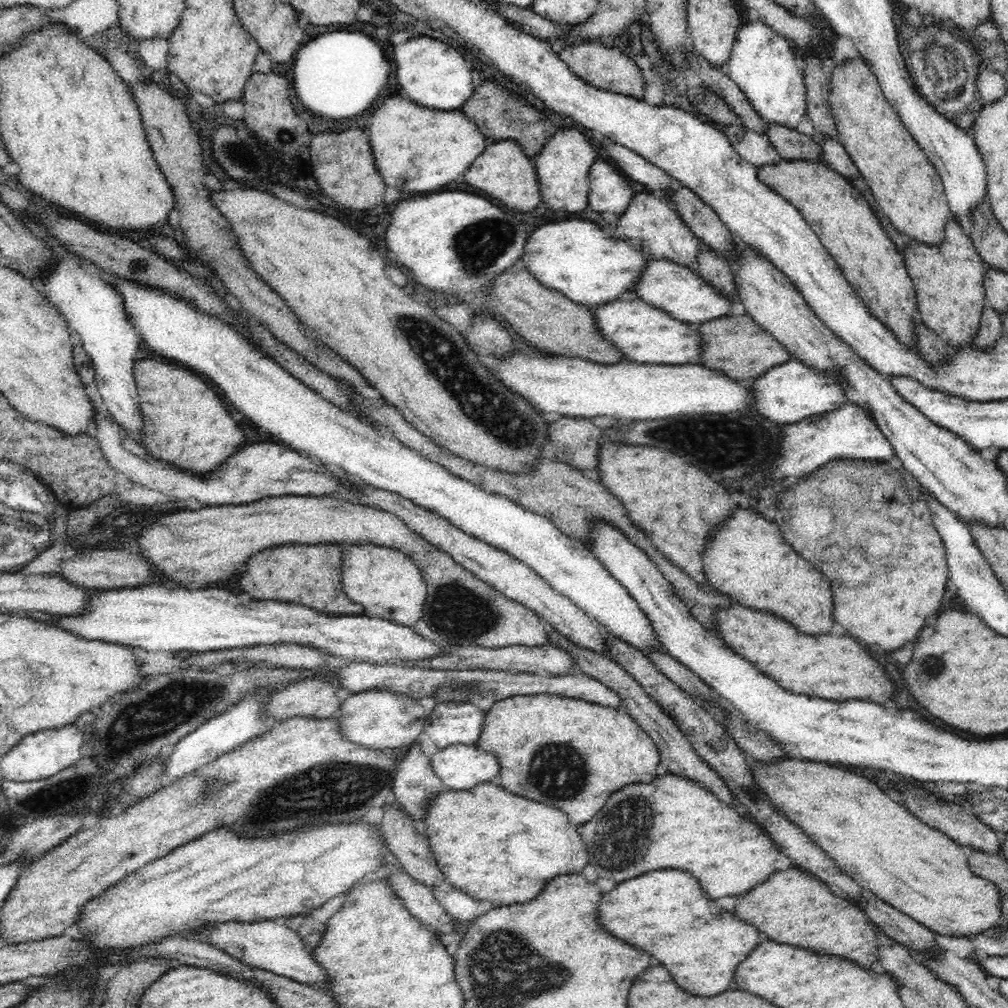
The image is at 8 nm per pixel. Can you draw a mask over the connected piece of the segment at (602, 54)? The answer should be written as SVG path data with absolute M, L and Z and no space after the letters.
M592 41L572 43L557 50L561 60L576 78L598 88L600 91L612 92L642 100L645 94L644 77L636 63L618 47L606 48Z

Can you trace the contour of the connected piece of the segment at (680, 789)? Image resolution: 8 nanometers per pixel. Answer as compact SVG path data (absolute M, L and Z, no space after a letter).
M670 772L658 776L650 784L630 784L614 792L606 806L590 822L582 824L578 832L582 834L584 844L588 844L589 863L600 878L620 882L656 868L690 870L690 874L704 886L706 896L712 900L744 894L756 884L768 880L768 876L774 872L772 862L779 851L774 840L759 825L737 814L712 792Z

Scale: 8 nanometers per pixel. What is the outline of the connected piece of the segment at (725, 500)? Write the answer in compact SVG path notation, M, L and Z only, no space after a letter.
M604 442L597 452L597 474L600 482L625 506L629 519L636 525L661 554L667 556L678 568L683 569L696 581L706 582L704 571L705 540L711 530L720 523L736 504L724 486L714 482L704 470L686 464L674 452L666 448L656 448L655 445L644 444L614 444Z

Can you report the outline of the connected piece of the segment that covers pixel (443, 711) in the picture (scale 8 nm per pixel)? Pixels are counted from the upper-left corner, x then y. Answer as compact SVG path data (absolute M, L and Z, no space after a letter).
M469 701L440 703L427 716L423 731L438 749L452 744L476 746L484 720L485 712Z

